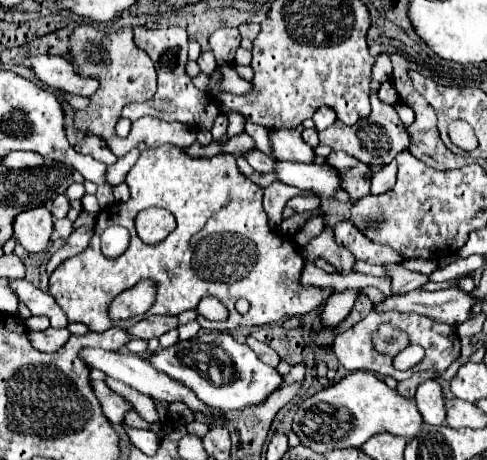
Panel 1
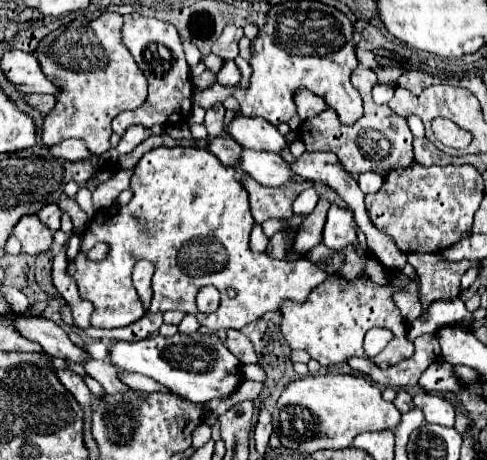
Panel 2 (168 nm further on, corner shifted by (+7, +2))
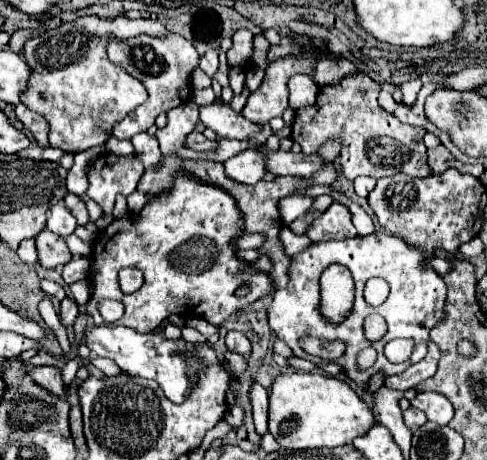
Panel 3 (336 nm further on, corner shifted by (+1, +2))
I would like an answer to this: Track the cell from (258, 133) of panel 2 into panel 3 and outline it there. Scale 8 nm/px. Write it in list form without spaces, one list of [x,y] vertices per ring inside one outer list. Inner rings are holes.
[[[217,102],[209,106],[199,106],[199,120],[205,124],[205,128],[211,128],[217,134],[217,138],[245,140],[261,130],[257,124],[251,124],[239,112],[231,110],[229,104]]]

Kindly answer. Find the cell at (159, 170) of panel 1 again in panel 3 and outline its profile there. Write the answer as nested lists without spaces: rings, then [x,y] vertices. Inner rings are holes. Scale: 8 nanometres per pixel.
[[[187,174],[175,176],[175,186],[167,194],[155,196],[147,208],[139,212],[139,220],[131,220],[131,216],[123,220],[115,220],[107,230],[101,230],[93,242],[93,266],[89,272],[89,278],[95,280],[95,290],[91,300],[87,302],[87,312],[93,316],[97,326],[103,326],[105,320],[101,318],[99,310],[95,308],[99,300],[111,298],[119,300],[125,306],[125,314],[119,320],[119,324],[129,326],[137,332],[153,332],[161,320],[165,320],[171,314],[179,316],[201,316],[211,324],[223,324],[231,314],[235,314],[239,308],[255,302],[257,298],[265,296],[273,290],[273,284],[267,274],[257,272],[253,268],[243,270],[247,264],[235,256],[235,248],[231,244],[233,238],[241,236],[241,216],[237,210],[235,200],[231,200],[231,194],[223,192],[221,188],[215,188],[211,184],[199,184],[199,180],[191,180]],[[135,266],[145,274],[145,284],[133,294],[123,294],[117,282],[117,272],[121,268]],[[239,286],[249,286],[245,296],[235,296]]]

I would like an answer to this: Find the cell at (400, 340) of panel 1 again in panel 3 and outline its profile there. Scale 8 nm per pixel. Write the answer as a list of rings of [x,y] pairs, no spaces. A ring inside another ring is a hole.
[[[373,232],[373,234],[367,234],[367,236],[353,236],[353,238],[347,238],[347,240],[341,240],[341,242],[313,242],[309,248],[305,248],[303,252],[299,252],[291,258],[289,272],[287,272],[289,282],[287,282],[285,290],[279,290],[279,292],[273,294],[273,302],[267,308],[269,326],[275,332],[275,336],[279,340],[283,340],[293,350],[293,354],[297,358],[305,358],[305,360],[311,360],[315,364],[321,364],[325,360],[309,356],[299,346],[301,336],[317,336],[317,338],[323,338],[323,340],[343,340],[347,344],[347,350],[335,362],[345,368],[345,374],[347,374],[349,380],[355,380],[355,384],[359,388],[367,390],[369,388],[367,382],[373,374],[381,372],[385,378],[389,378],[393,374],[401,374],[411,364],[423,360],[425,354],[427,354],[427,342],[431,340],[429,338],[431,328],[437,326],[441,320],[445,320],[445,310],[443,310],[445,298],[447,298],[445,282],[433,268],[427,268],[425,260],[427,258],[425,258],[423,252],[419,252],[417,248],[409,246],[407,242],[403,242],[401,238],[397,238],[389,232]],[[331,264],[345,266],[351,272],[351,276],[355,280],[355,288],[357,288],[357,292],[355,292],[355,312],[351,314],[349,320],[345,320],[343,324],[339,324],[335,328],[327,326],[325,320],[319,318],[319,312],[317,312],[319,276]],[[375,276],[383,278],[391,288],[389,298],[379,308],[371,308],[363,300],[363,286],[369,278],[375,278]],[[373,312],[381,314],[385,318],[389,330],[379,342],[371,344],[363,336],[363,320],[365,320],[365,316],[369,316]],[[393,338],[411,338],[415,342],[413,354],[411,354],[409,360],[405,360],[405,364],[393,364],[383,354],[383,346]],[[365,346],[373,346],[379,356],[377,356],[377,362],[373,364],[373,368],[359,372],[357,366],[355,366],[355,358],[357,358],[357,352]]]

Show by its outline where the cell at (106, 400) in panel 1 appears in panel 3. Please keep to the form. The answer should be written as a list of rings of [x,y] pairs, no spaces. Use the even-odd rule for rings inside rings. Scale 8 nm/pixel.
[[[39,366],[39,368],[31,368],[27,372],[35,384],[39,384],[41,388],[45,388],[47,392],[53,392],[55,396],[65,396],[67,388],[63,386],[61,380],[61,372],[53,366]]]

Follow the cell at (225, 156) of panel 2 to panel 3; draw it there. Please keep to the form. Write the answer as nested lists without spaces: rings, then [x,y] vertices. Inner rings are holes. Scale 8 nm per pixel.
[[[193,130],[187,138],[185,138],[185,146],[187,148],[191,148],[191,150],[199,150],[199,152],[205,152],[205,150],[213,150],[215,146],[217,146],[217,142],[213,140],[207,140],[201,132],[197,132],[197,130]]]

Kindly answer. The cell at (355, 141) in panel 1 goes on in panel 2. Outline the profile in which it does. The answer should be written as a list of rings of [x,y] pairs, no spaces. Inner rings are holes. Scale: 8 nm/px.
[[[355,68],[353,70],[353,86],[361,92],[363,98],[363,106],[365,106],[365,114],[361,116],[361,120],[357,120],[357,124],[351,126],[343,126],[337,120],[337,114],[333,112],[333,108],[327,108],[325,112],[317,114],[313,120],[305,120],[299,128],[299,136],[305,142],[305,148],[309,152],[313,150],[329,150],[335,152],[341,160],[341,164],[345,166],[345,170],[353,172],[353,174],[361,174],[361,172],[381,172],[387,174],[393,168],[403,168],[409,166],[413,162],[413,134],[407,126],[407,120],[397,116],[387,104],[385,106],[377,106],[371,98],[371,88],[377,84],[375,72],[367,70],[367,68]]]

